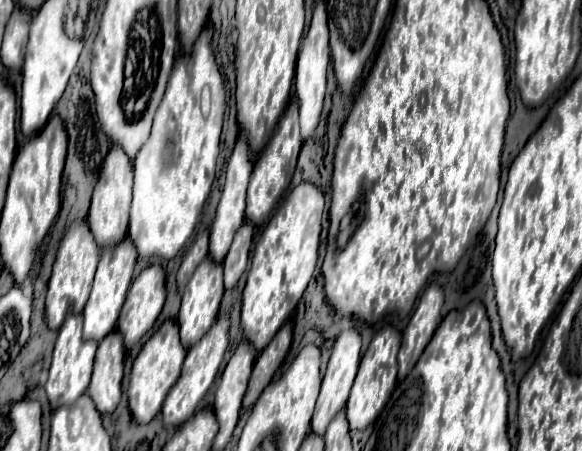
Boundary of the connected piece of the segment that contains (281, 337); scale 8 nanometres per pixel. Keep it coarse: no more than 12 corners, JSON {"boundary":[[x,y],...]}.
{"boundary":[[285,322],[259,354],[243,408],[251,408],[285,360],[293,324]]}

